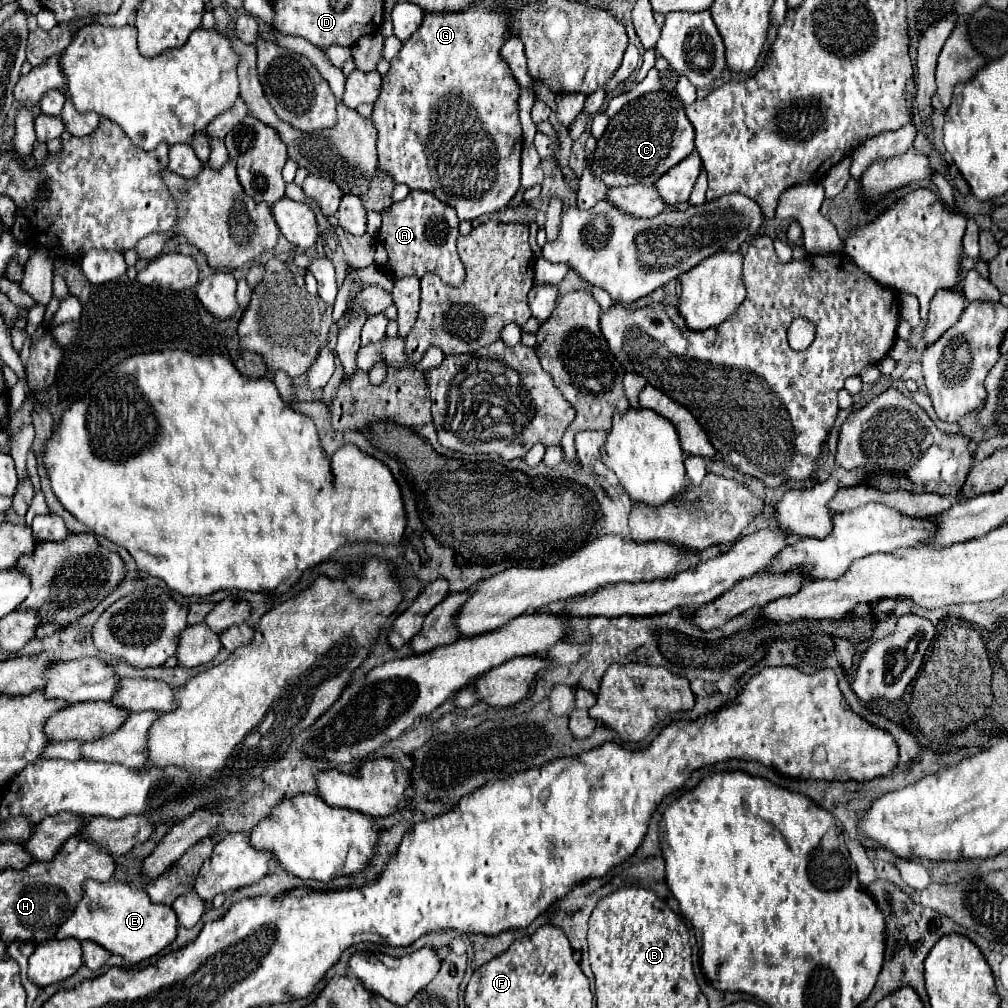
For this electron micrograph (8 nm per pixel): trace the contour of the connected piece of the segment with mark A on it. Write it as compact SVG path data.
M411 190L409 196L401 202L393 202L393 206L389 208L389 214L383 214L383 226L375 238L375 264L391 270L395 278L403 278L403 276L423 276L425 272L437 274L441 276L441 280L449 286L461 286L465 282L465 266L461 264L461 258L457 256L457 242L459 236L459 218L453 212L453 208L449 208L447 204L441 204L441 200L437 200L431 192L425 190Z

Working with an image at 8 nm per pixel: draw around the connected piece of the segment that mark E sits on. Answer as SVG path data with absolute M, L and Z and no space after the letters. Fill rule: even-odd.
M87 880L83 884L83 896L77 904L77 908L73 910L73 914L69 916L69 920L57 930L57 938L77 938L77 940L93 940L97 944L101 944L103 948L107 948L111 954L119 954L125 956L129 964L137 964L145 958L151 958L155 954L159 954L165 946L169 946L175 936L177 936L177 914L171 906L167 904L155 904L151 902L151 898L147 896L147 892L141 886L133 886L127 882L97 882L97 880Z

